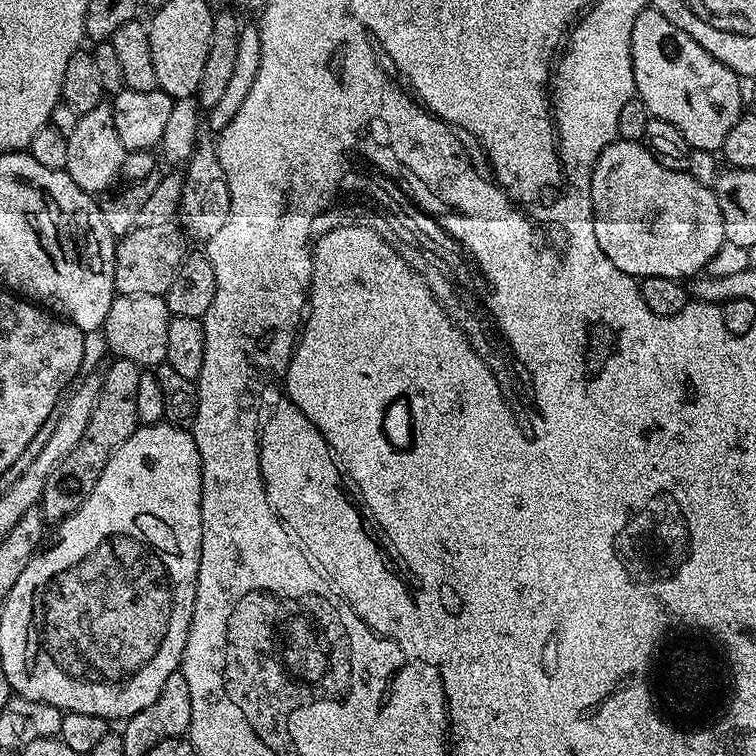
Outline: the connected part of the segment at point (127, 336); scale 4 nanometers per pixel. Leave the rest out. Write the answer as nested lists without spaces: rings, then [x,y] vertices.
[[[154,294],[117,295],[110,306],[110,314],[106,314],[106,322],[102,329],[102,337],[108,343],[113,357],[129,360],[140,365],[141,369],[152,370],[166,361],[166,341],[170,331],[173,314],[168,309],[168,301],[163,296]]]

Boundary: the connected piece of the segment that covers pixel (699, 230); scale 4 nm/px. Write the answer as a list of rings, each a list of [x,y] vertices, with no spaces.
[[[617,138],[606,146],[606,150],[602,150],[602,154],[598,154],[598,162],[592,171],[592,217],[594,218],[594,238],[598,238],[598,246],[602,246],[602,254],[606,254],[606,258],[610,258],[610,262],[614,262],[618,270],[637,278],[653,276],[654,278],[674,278],[678,281],[683,281],[684,276],[695,278],[707,269],[704,267],[708,263],[711,265],[715,261],[718,250],[726,243],[722,226],[722,210],[718,206],[715,191],[709,185],[696,181],[687,170],[679,172],[662,166],[662,162],[658,162],[658,158],[654,158],[654,154],[650,154],[650,150],[645,148],[643,143],[635,140]]]

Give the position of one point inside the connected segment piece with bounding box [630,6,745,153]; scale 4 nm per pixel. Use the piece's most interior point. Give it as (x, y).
(678, 82)

